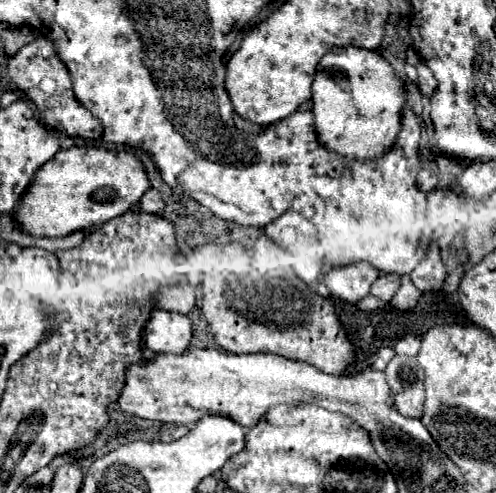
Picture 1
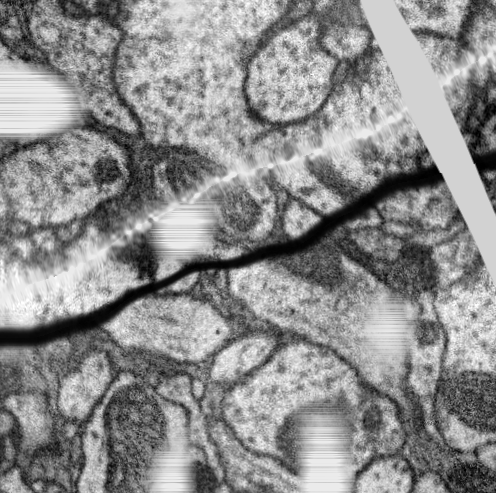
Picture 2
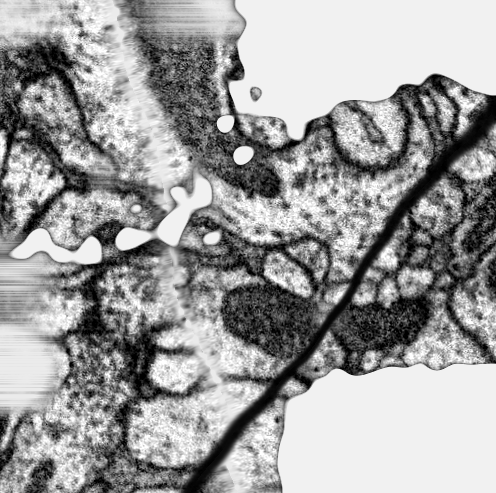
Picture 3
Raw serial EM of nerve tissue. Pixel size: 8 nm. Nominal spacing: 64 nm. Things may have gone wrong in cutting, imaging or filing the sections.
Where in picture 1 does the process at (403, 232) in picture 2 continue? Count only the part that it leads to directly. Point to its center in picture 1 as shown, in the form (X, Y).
(408, 296)

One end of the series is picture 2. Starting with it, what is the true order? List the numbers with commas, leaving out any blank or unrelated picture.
2, 3, 1

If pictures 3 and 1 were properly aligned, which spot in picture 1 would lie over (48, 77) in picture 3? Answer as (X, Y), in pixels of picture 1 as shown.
(41, 41)

